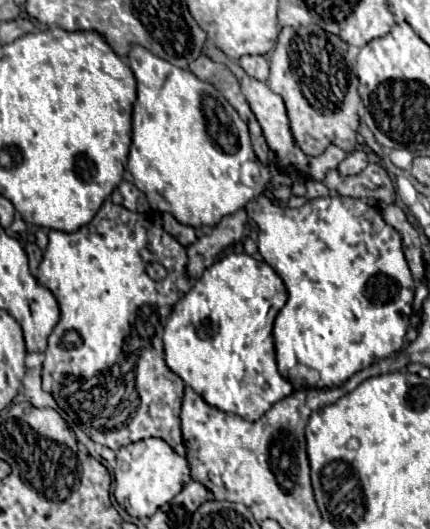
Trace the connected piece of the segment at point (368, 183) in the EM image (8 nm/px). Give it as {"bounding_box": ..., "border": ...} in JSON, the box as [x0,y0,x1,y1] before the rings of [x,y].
{"bounding_box":[323,163,396,203],"border":[[[370,163],[362,173],[352,177],[340,177],[337,171],[330,170],[323,181],[330,190],[336,189],[340,195],[354,199],[376,199],[382,203],[394,203],[396,193],[392,179],[382,165]]]}

